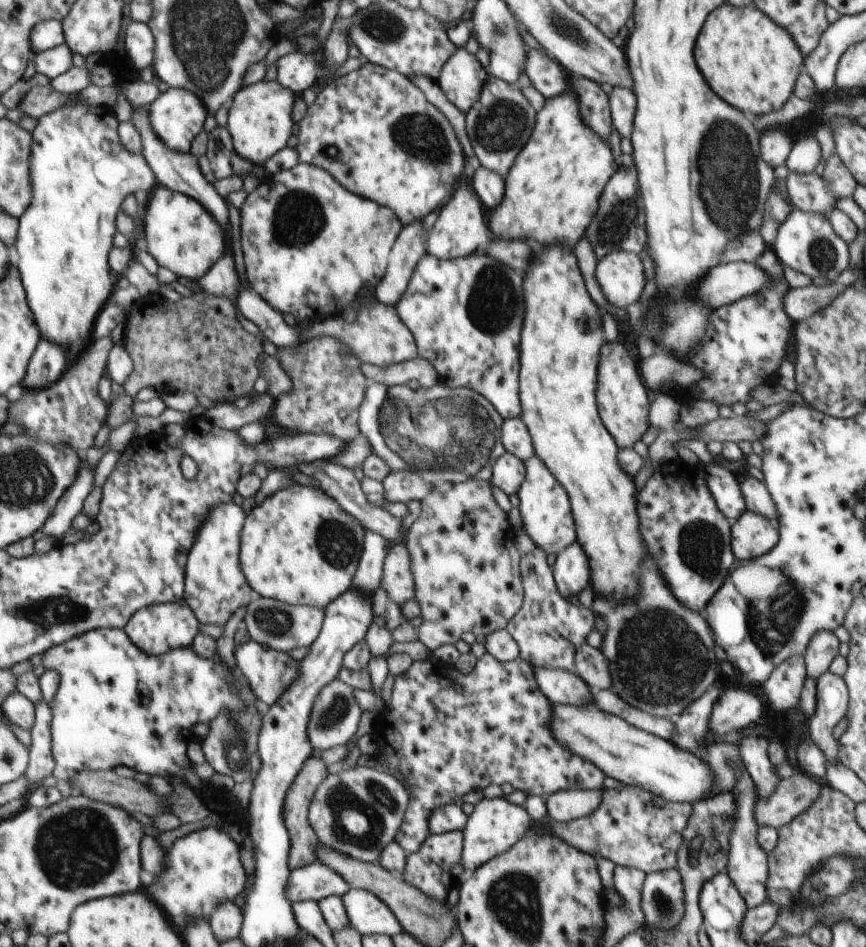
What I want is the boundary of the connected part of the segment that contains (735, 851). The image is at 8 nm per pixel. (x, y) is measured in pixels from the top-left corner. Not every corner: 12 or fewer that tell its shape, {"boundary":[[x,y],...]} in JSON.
{"boundary":[[745,771],[729,836],[728,876],[748,909],[768,900],[767,854]]}

